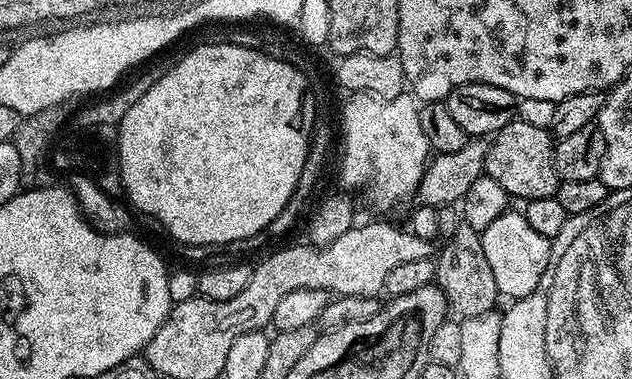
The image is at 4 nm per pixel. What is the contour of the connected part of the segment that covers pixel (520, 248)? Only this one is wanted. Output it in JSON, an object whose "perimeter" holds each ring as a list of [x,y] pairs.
{"perimeter":[[[510,208],[499,220],[481,231],[483,253],[491,264],[491,273],[495,276],[498,295],[506,299],[516,300],[523,296],[531,296],[543,277],[543,272],[551,265],[550,239],[539,236],[531,224],[527,224],[524,213],[520,209]]]}

